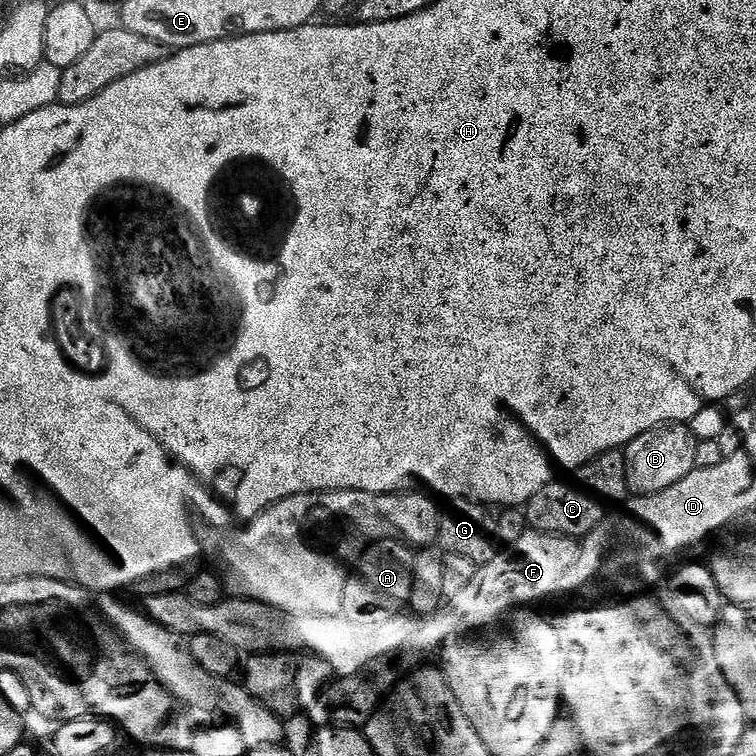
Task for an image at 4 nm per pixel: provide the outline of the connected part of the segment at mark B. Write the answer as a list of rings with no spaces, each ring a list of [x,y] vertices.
[[[687,423],[660,424],[656,428],[646,430],[646,434],[638,434],[634,442],[630,442],[623,449],[626,462],[626,478],[629,489],[635,495],[658,494],[658,490],[667,490],[674,486],[674,482],[682,482],[686,474],[690,474],[697,467],[694,462],[697,439],[692,434]]]

